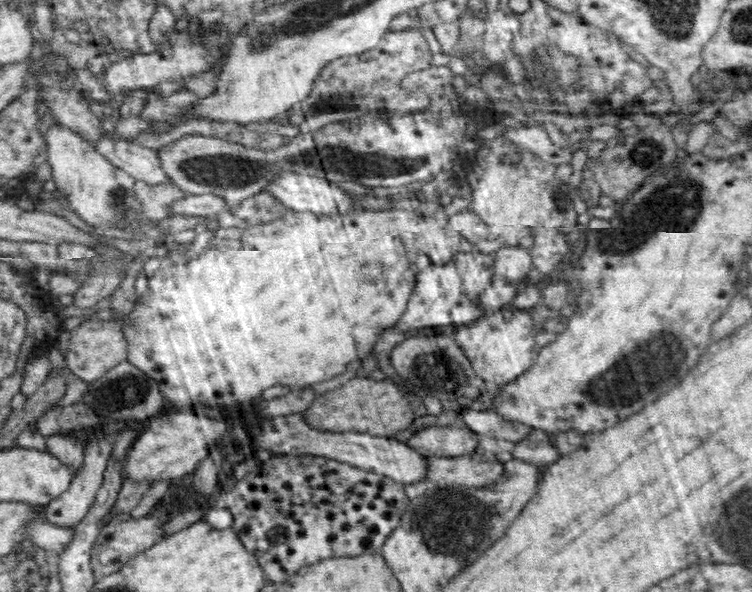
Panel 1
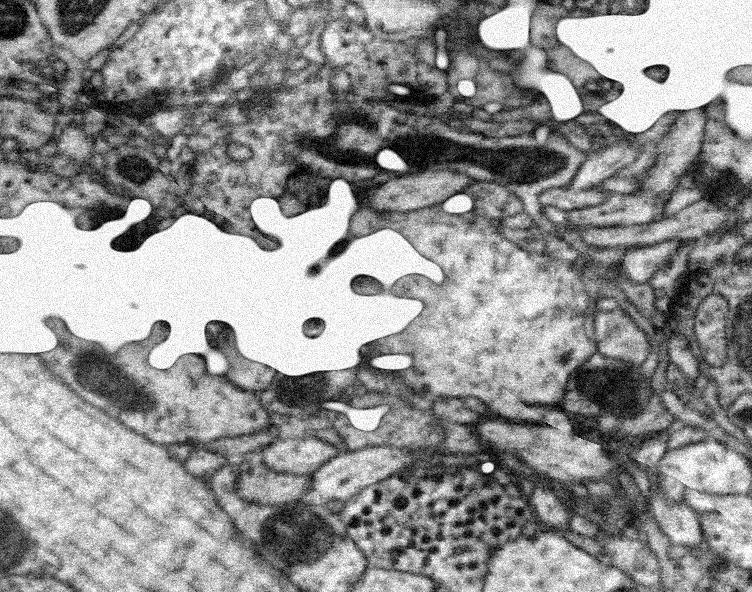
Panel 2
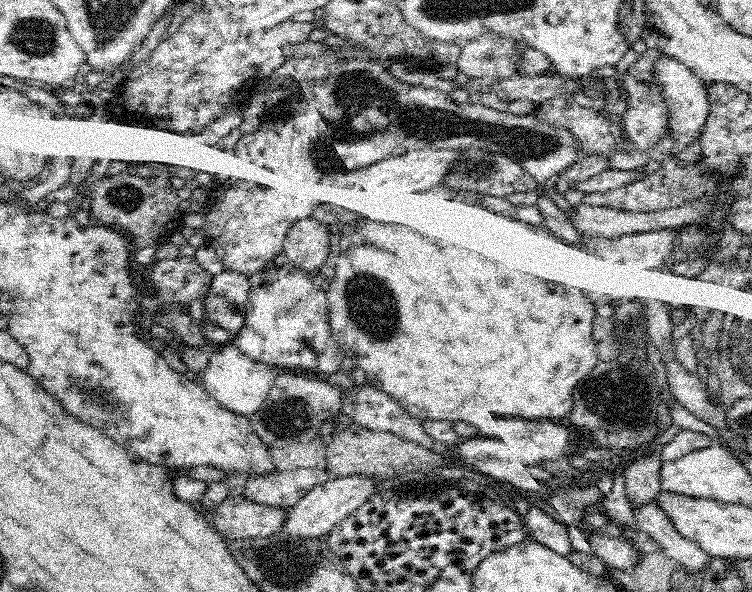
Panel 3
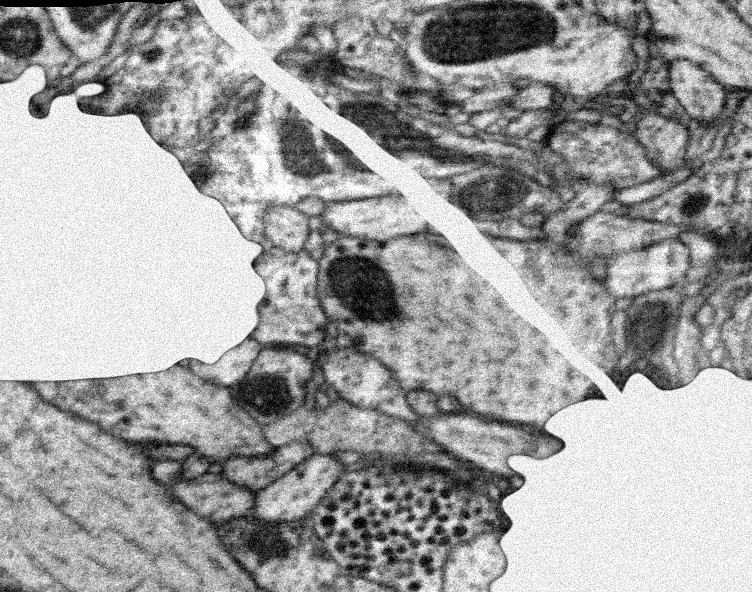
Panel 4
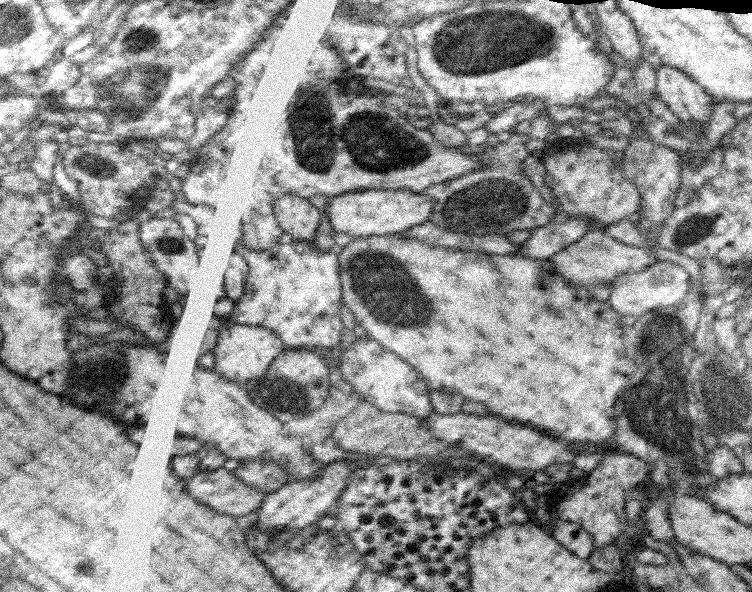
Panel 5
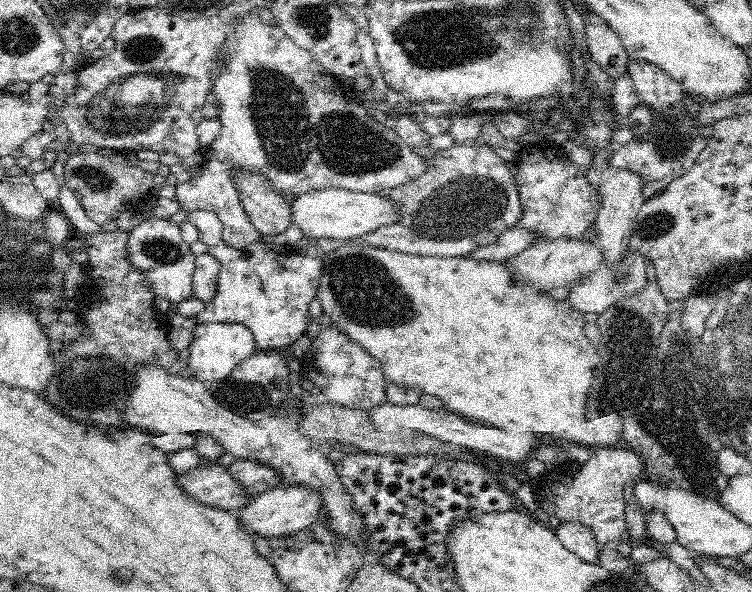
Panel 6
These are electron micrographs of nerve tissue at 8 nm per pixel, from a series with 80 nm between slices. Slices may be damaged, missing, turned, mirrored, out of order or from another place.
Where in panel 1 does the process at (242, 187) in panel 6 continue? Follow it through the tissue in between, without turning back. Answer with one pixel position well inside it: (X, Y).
(436, 237)

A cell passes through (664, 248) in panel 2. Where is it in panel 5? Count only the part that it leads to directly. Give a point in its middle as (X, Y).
(662, 287)

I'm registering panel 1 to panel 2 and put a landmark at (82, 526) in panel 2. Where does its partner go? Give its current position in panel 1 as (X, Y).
(668, 517)

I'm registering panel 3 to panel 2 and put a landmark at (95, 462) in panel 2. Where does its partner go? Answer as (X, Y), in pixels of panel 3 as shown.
(87, 481)

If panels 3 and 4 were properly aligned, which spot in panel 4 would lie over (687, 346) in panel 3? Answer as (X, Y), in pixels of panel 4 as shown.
(705, 346)

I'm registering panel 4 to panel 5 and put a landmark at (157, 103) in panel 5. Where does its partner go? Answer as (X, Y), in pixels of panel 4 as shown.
(168, 116)

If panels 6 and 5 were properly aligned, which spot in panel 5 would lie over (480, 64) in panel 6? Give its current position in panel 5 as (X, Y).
(512, 67)

